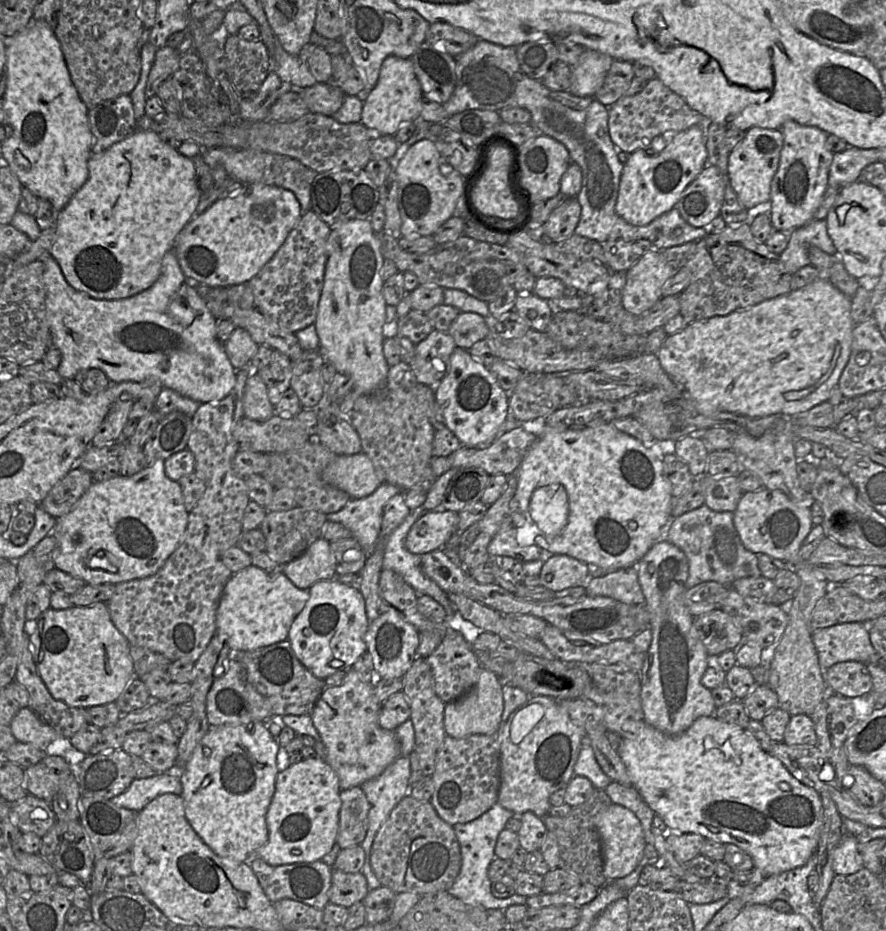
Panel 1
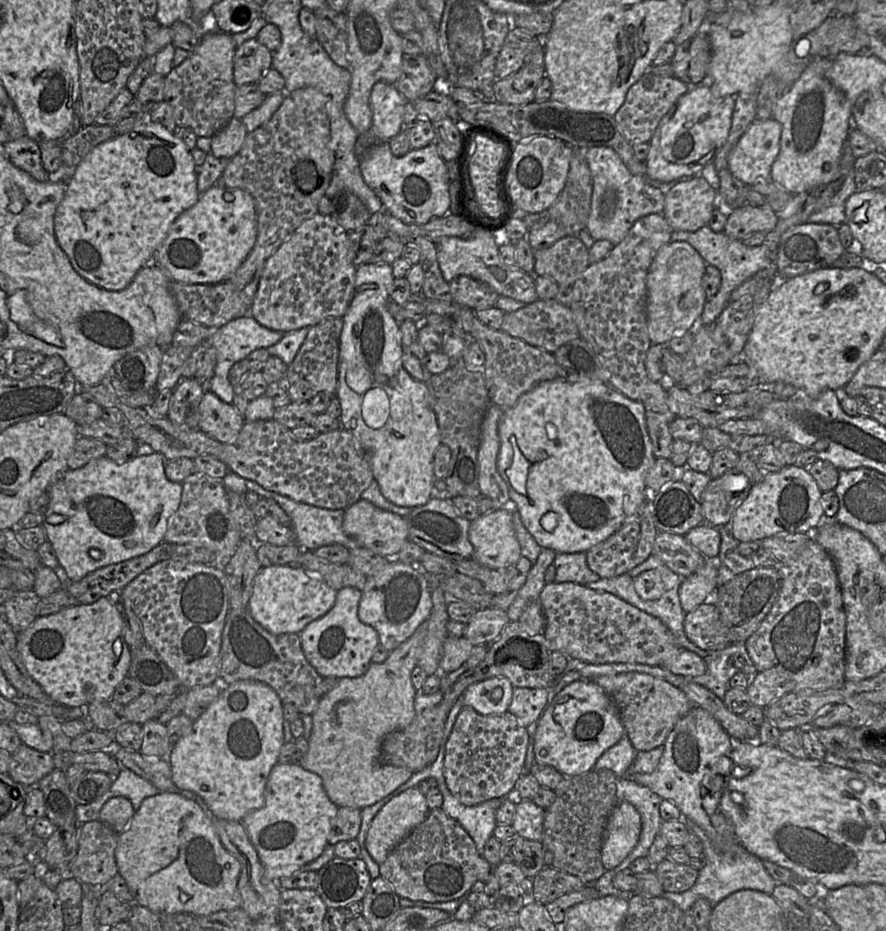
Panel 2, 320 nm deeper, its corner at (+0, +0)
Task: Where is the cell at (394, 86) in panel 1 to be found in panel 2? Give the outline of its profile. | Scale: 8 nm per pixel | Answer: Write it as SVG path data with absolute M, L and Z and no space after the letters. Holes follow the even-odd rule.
M376 82L370 94L372 126L382 141L389 141L404 127L404 106L407 100L394 84Z

